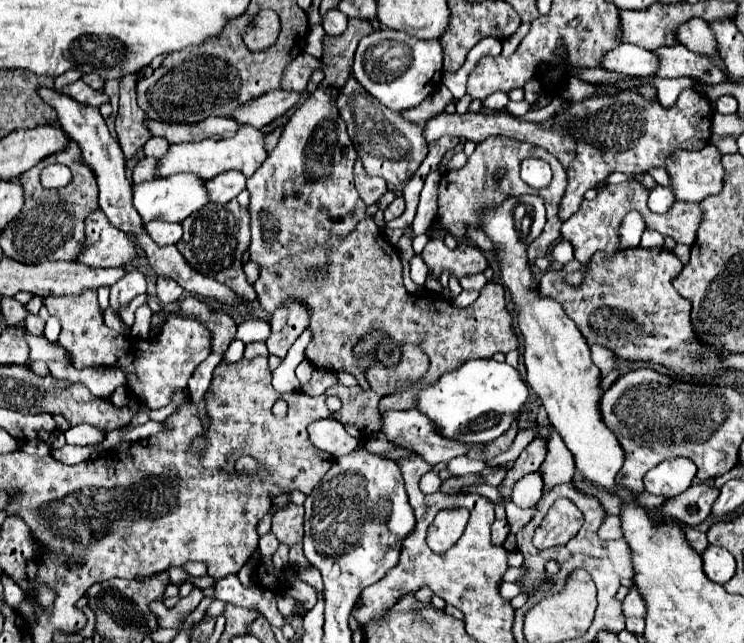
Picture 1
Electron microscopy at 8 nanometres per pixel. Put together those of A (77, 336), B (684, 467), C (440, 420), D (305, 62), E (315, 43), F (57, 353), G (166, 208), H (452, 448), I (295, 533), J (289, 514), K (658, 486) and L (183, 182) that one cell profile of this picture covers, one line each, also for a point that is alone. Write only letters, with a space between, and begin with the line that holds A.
A
B K
C
D
E
F
G L
H
I J

